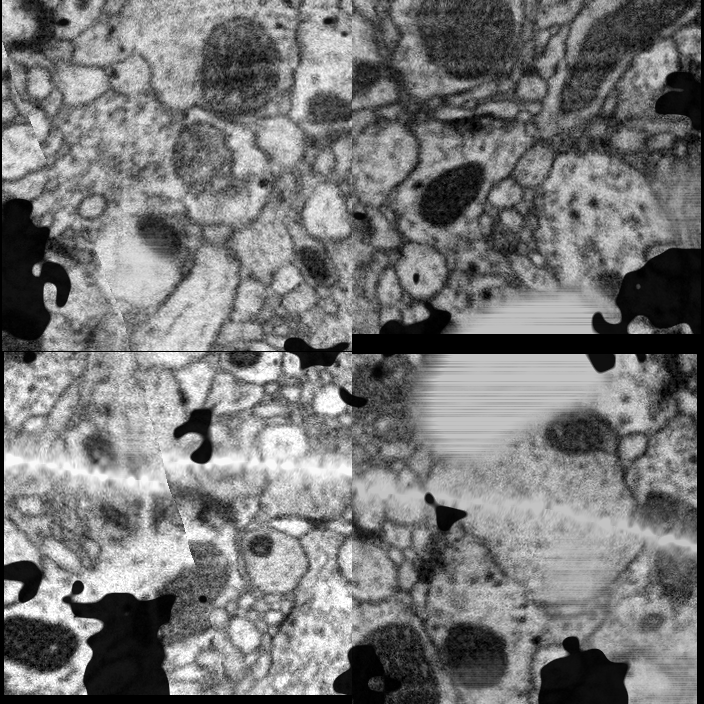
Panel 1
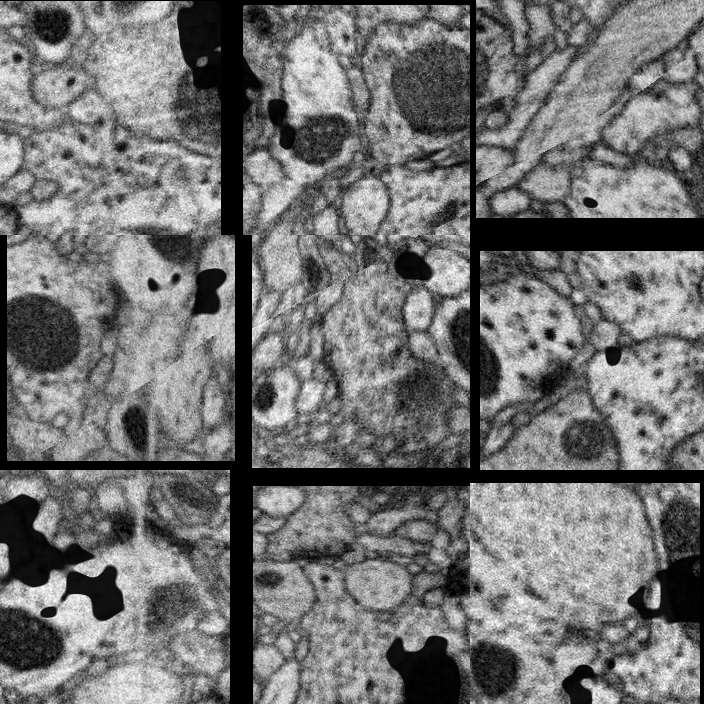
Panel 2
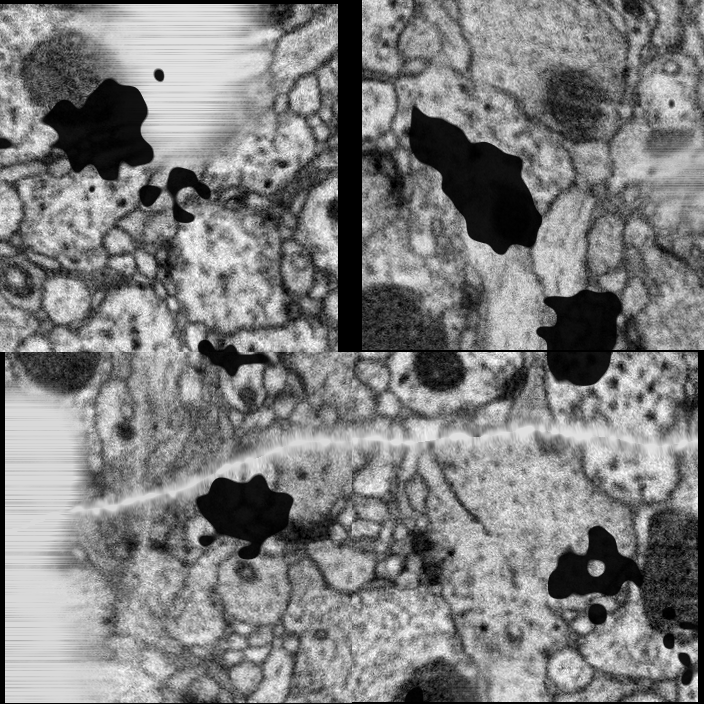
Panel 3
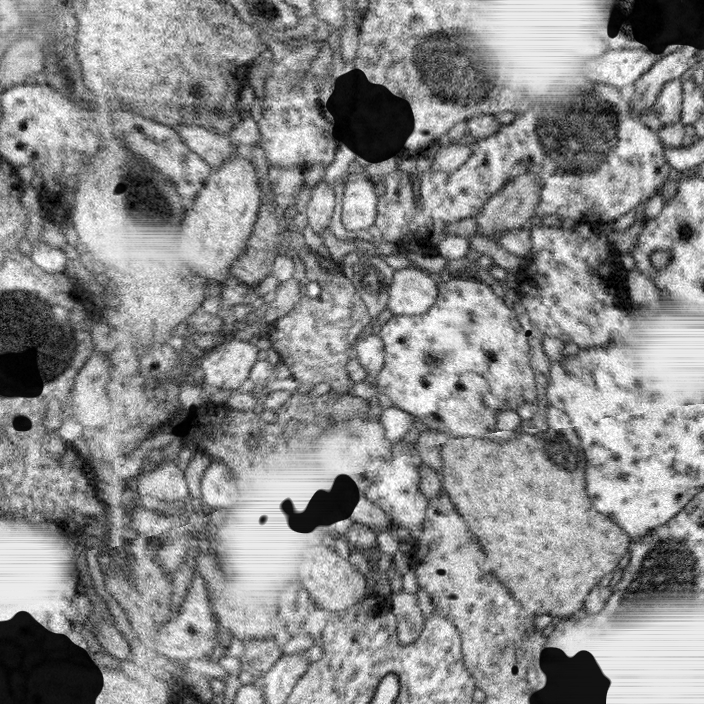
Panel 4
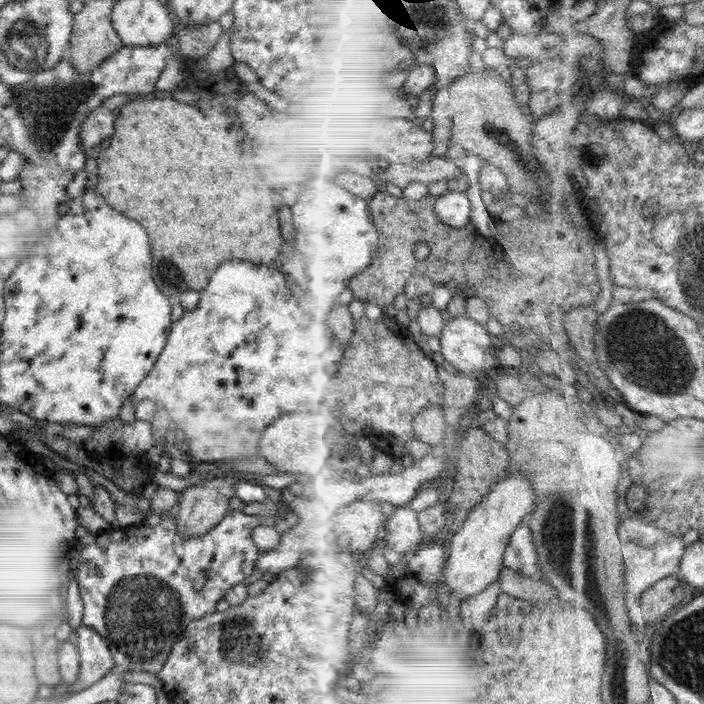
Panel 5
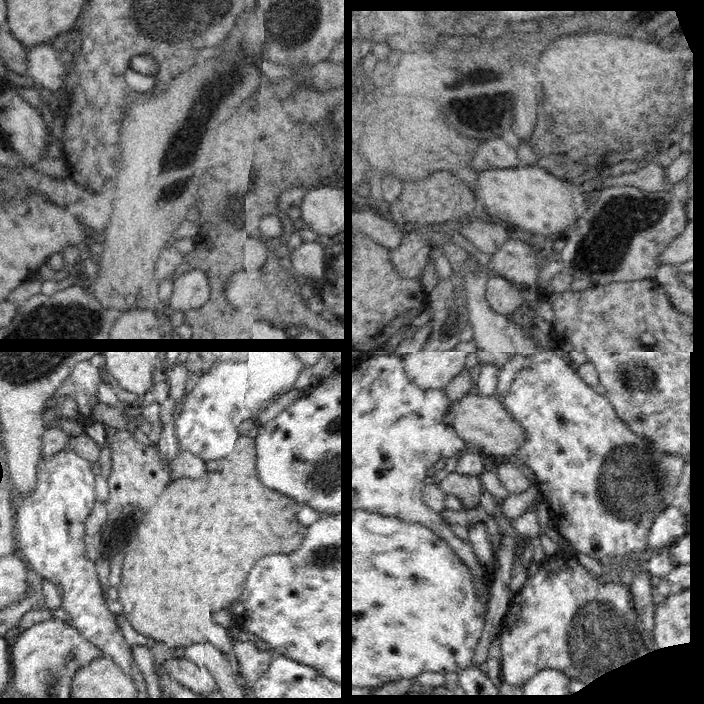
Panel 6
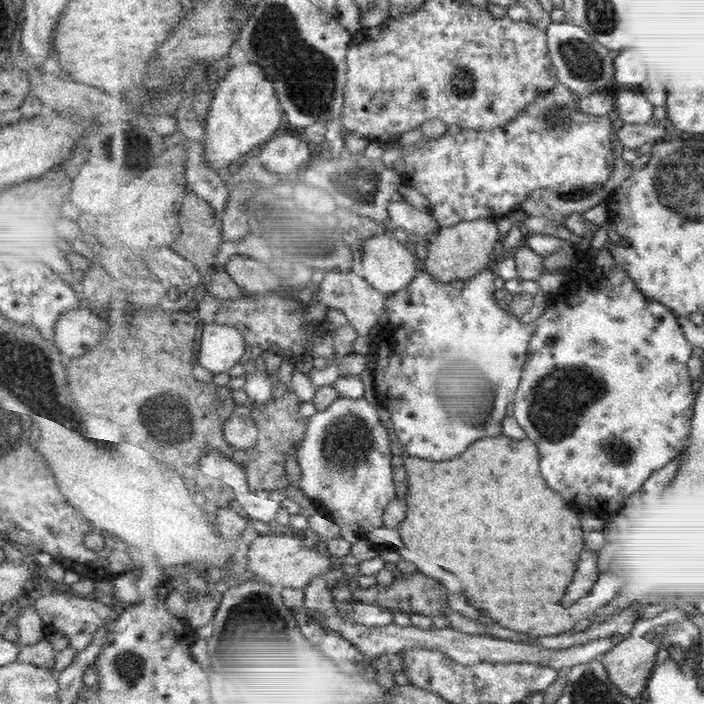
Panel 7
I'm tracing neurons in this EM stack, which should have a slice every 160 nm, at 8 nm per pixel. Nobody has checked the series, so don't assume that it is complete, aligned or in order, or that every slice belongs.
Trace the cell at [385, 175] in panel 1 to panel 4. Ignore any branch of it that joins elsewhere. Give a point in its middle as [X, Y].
[360, 206]

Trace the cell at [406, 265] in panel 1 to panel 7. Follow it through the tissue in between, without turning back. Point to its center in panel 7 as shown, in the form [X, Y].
[389, 266]

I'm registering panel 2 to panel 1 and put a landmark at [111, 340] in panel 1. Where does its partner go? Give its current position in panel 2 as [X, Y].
[129, 336]

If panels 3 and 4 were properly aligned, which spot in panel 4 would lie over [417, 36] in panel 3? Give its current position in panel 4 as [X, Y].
[31, 51]

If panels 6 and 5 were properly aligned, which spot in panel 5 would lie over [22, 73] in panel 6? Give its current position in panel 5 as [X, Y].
[703, 83]

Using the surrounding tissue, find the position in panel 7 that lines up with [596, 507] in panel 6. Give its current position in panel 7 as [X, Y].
[574, 157]

